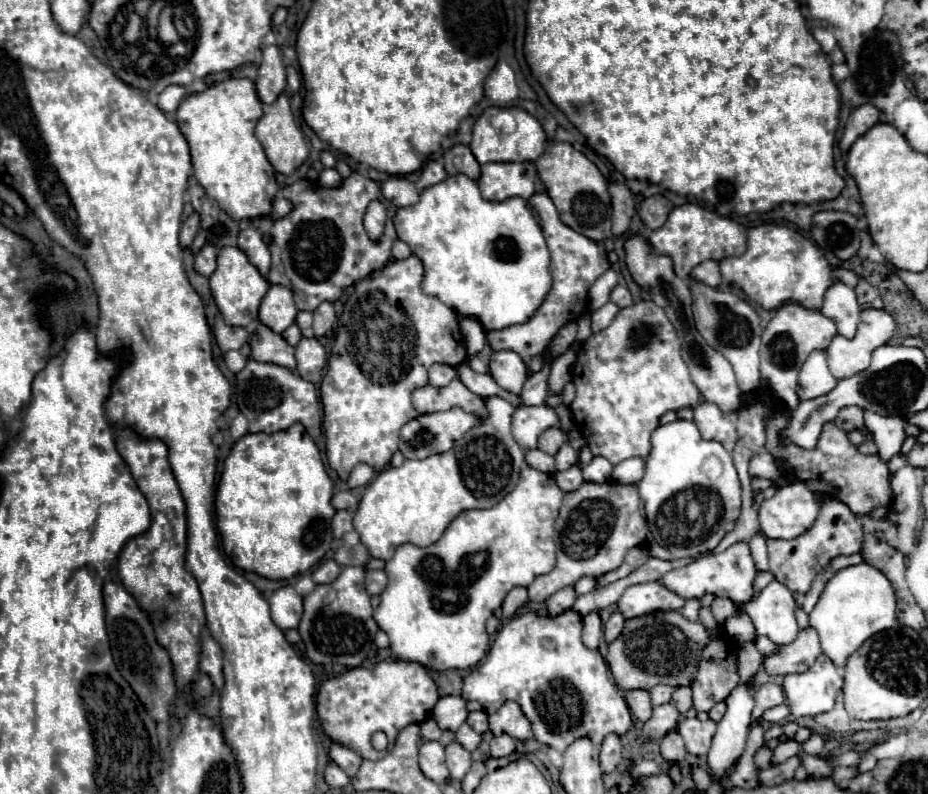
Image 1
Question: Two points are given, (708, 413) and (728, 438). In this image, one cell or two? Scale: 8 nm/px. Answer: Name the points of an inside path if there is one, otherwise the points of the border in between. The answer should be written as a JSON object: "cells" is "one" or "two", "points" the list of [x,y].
{"cells":"one","points":[[731,433]]}

